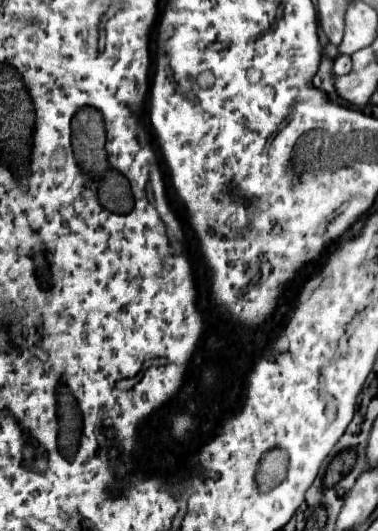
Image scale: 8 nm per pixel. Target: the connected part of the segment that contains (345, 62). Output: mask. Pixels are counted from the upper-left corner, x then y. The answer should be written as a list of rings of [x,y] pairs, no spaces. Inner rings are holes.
[[[339,55],[335,59],[333,71],[335,71],[335,75],[347,75],[351,71],[351,57],[349,55]]]

